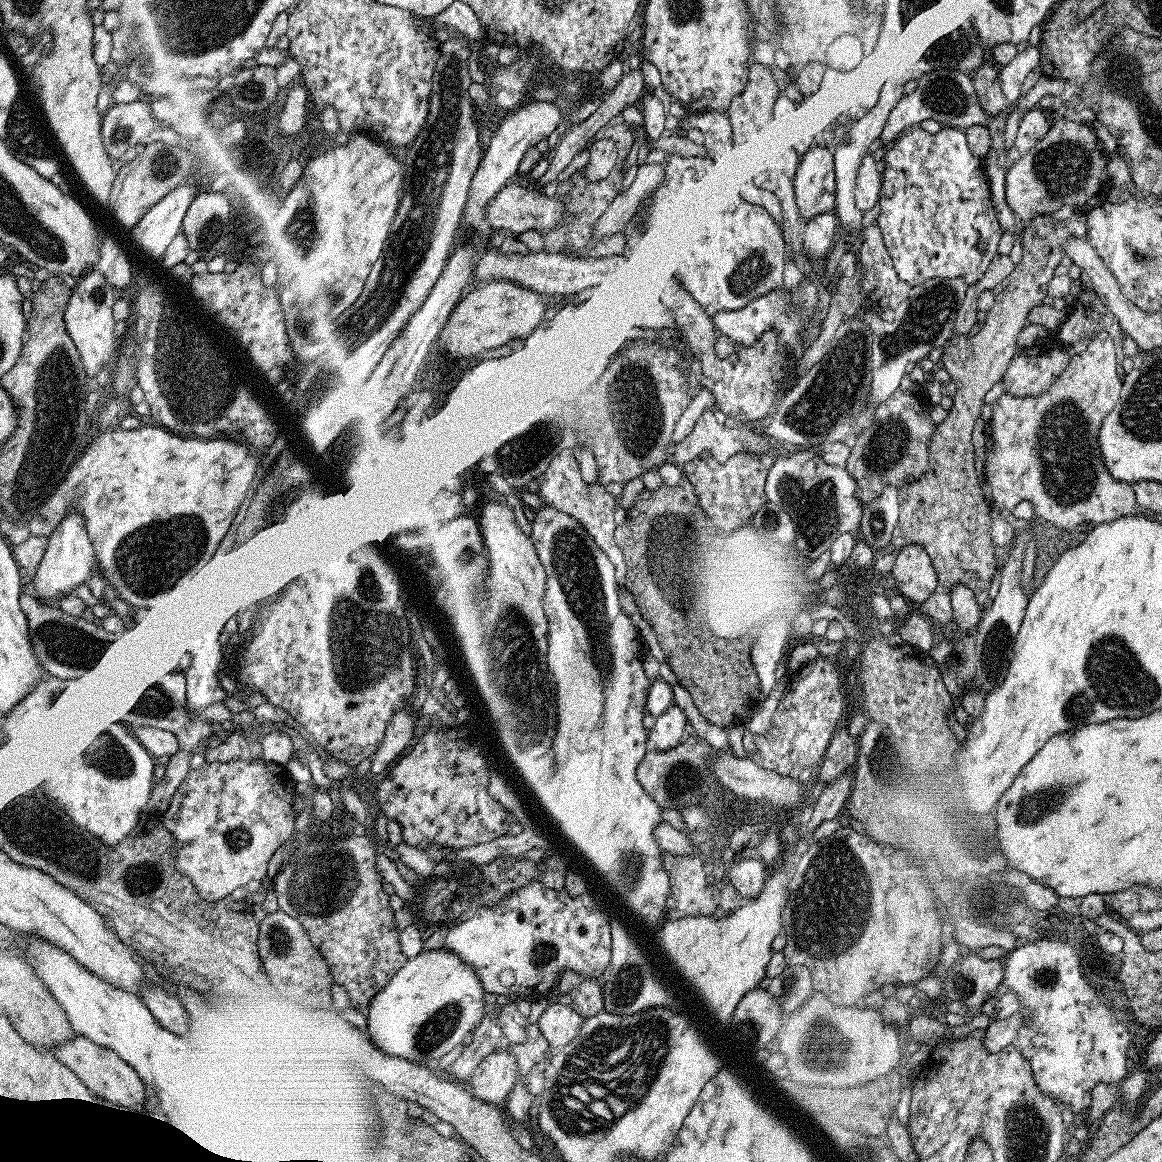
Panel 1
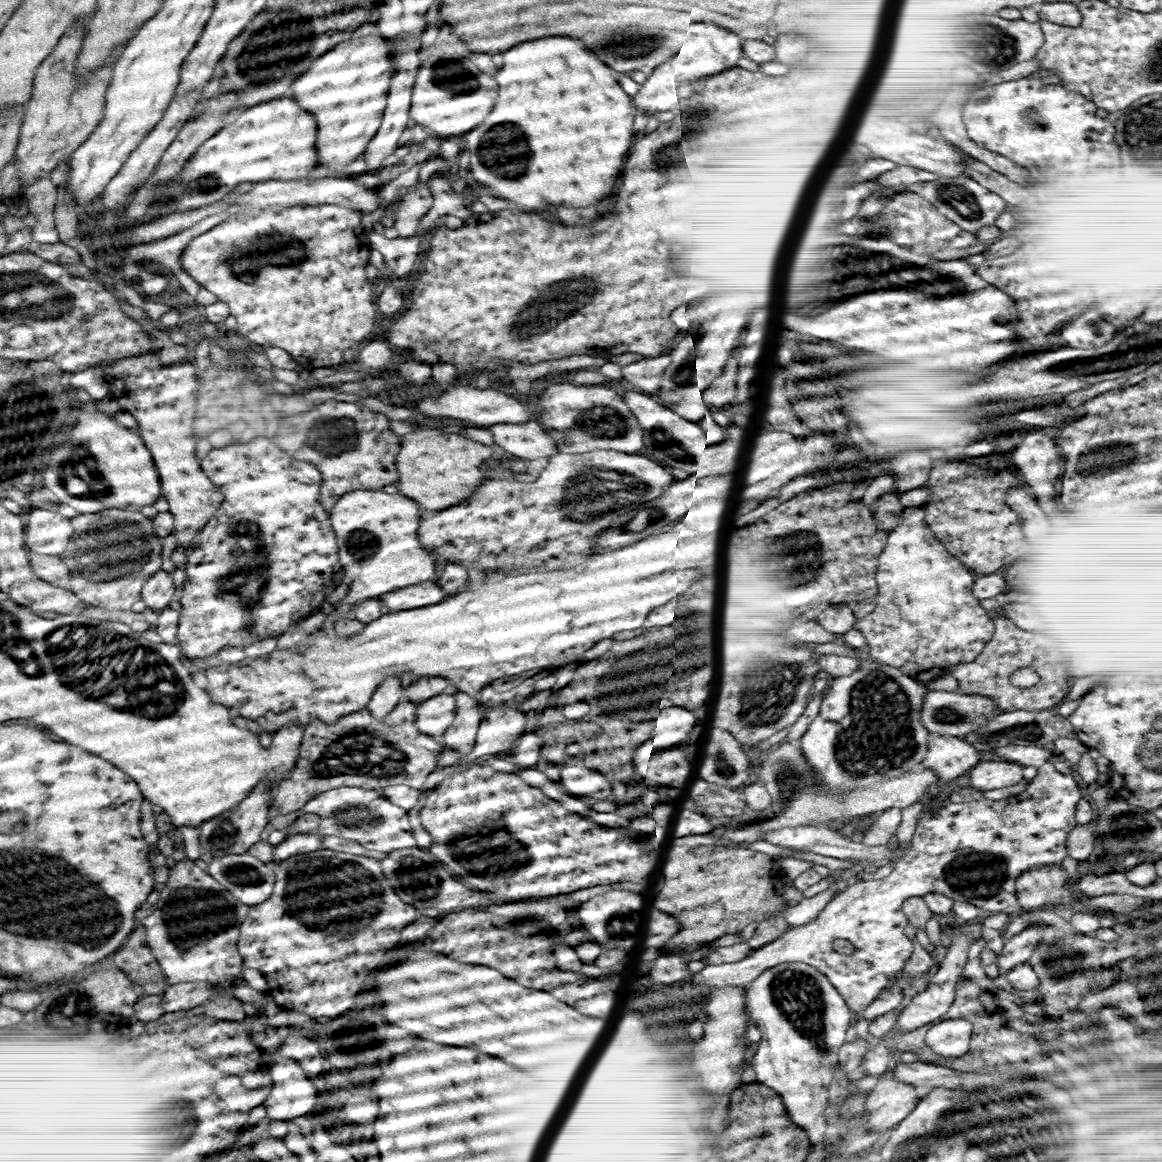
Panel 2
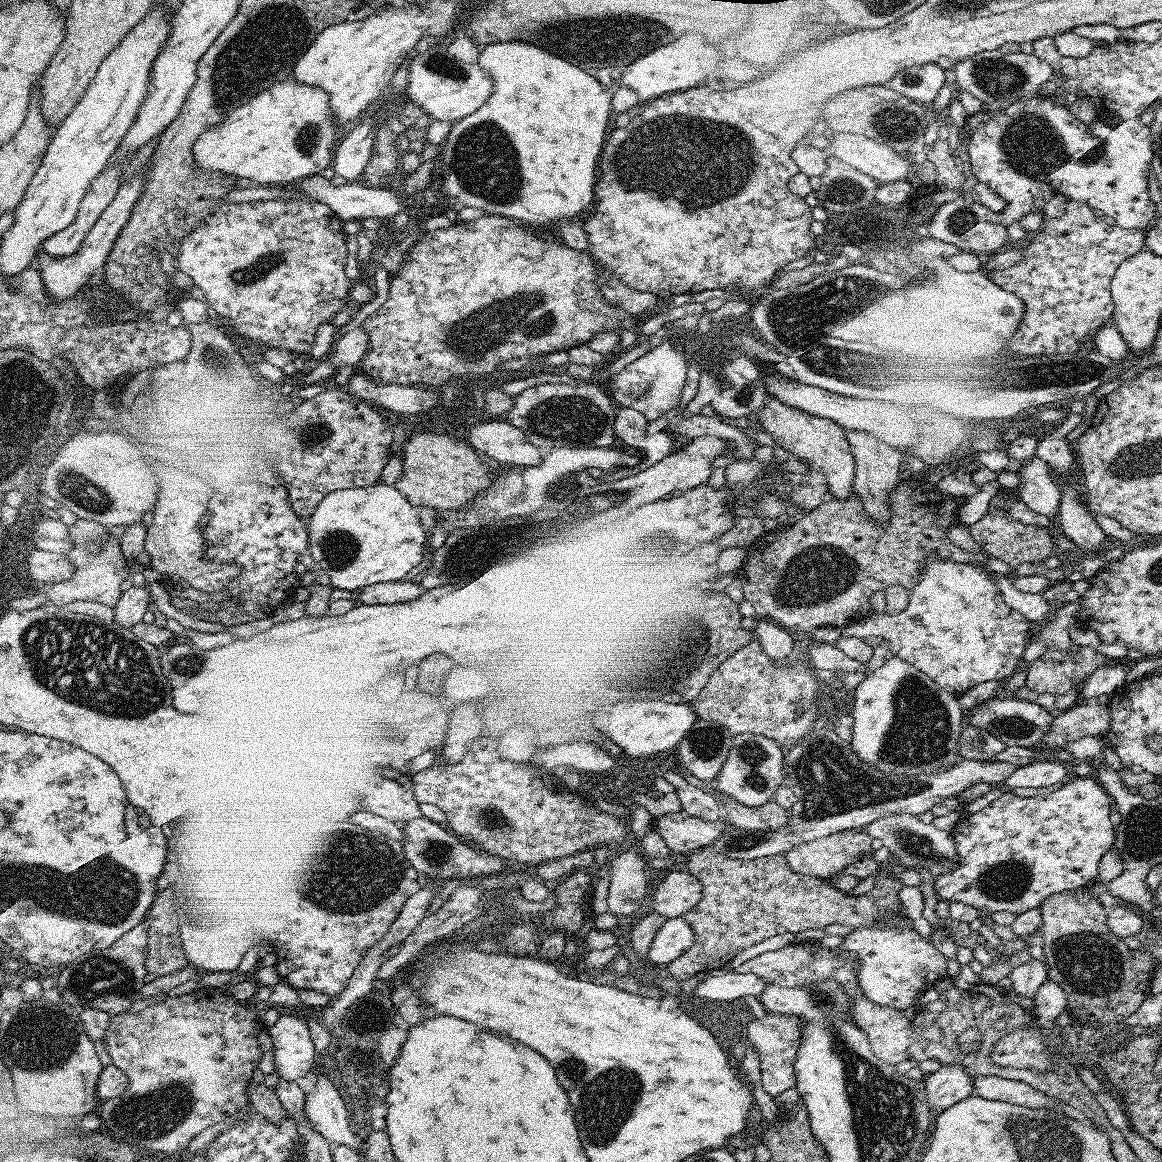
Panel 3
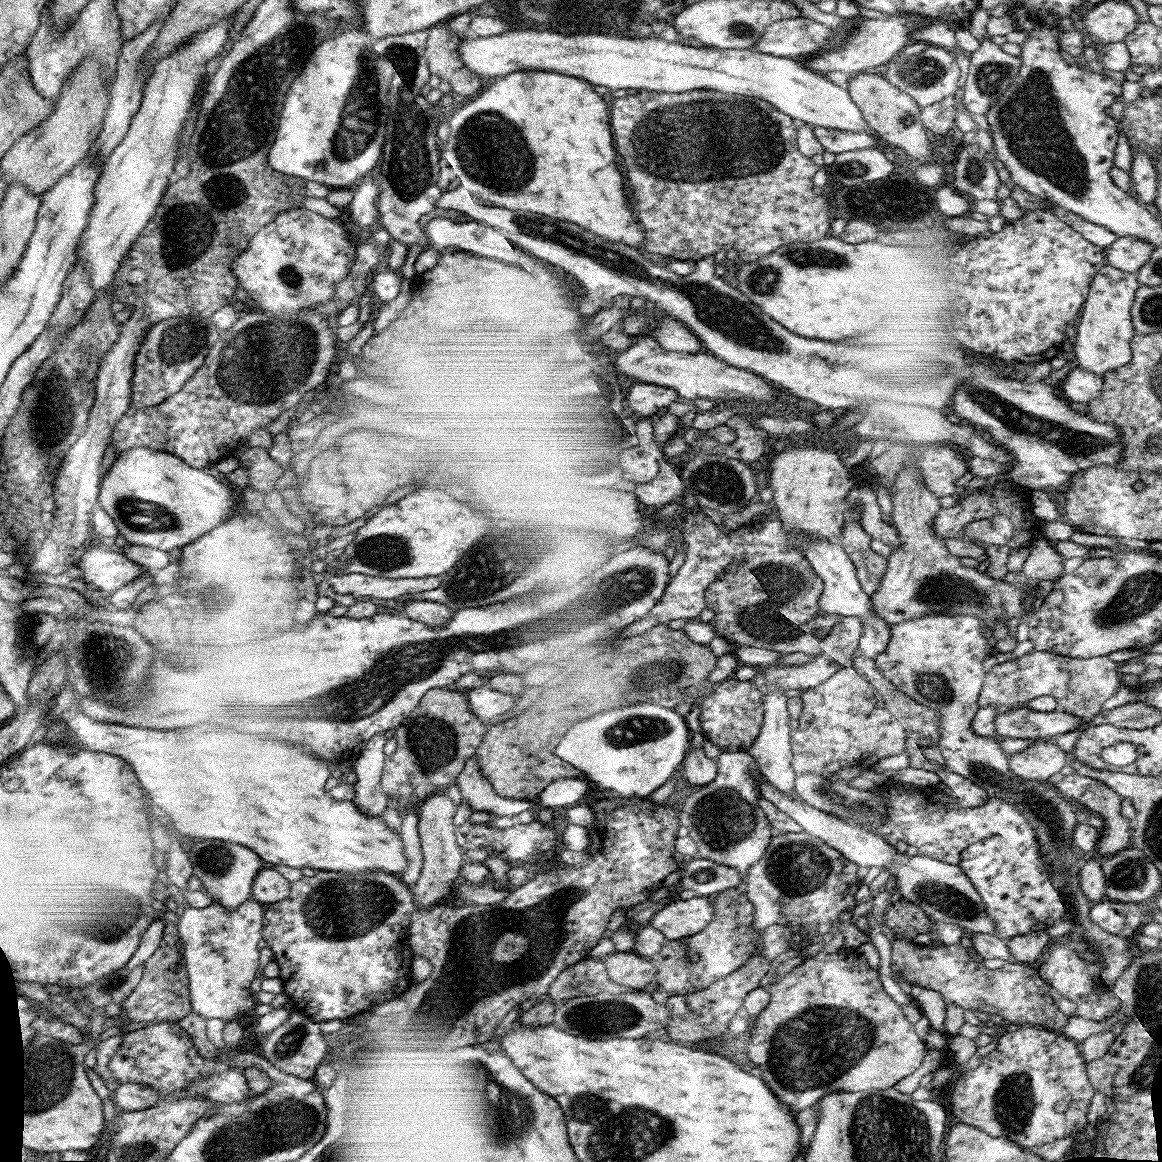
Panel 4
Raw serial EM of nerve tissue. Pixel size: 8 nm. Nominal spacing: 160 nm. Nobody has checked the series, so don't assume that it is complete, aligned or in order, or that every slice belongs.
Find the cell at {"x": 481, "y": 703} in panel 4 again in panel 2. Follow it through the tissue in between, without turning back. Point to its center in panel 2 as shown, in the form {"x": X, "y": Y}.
{"x": 438, "y": 714}

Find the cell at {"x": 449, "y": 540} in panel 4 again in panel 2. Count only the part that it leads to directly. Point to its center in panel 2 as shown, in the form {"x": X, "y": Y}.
{"x": 381, "y": 552}

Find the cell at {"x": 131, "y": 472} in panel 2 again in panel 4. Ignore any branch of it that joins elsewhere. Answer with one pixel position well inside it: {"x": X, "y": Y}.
{"x": 156, "y": 501}

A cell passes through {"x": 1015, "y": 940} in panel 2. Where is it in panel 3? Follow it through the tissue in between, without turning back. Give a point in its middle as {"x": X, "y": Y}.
{"x": 1025, "y": 979}

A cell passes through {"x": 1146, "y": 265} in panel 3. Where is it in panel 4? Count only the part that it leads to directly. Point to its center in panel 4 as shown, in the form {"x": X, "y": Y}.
{"x": 1101, "y": 344}

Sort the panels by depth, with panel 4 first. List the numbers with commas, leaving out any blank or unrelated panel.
4, 1, 3, 2

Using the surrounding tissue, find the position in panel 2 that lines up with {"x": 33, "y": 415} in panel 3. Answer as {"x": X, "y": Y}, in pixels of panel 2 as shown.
{"x": 51, "y": 417}

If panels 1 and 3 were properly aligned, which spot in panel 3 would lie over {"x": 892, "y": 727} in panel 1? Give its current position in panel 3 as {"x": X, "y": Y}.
{"x": 525, "y": 900}

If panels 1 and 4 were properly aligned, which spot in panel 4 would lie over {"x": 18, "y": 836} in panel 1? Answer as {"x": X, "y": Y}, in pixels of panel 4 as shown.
{"x": 250, "y": 66}

